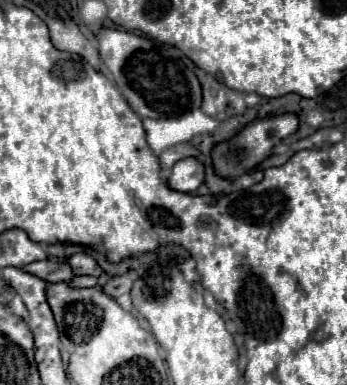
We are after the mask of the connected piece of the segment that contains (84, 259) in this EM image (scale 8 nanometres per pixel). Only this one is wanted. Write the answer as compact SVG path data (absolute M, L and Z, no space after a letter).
M86 253L72 255L68 259L68 265L72 267L74 275L94 275L94 277L98 277L102 273L102 269L98 267L98 263L90 255L86 255Z

